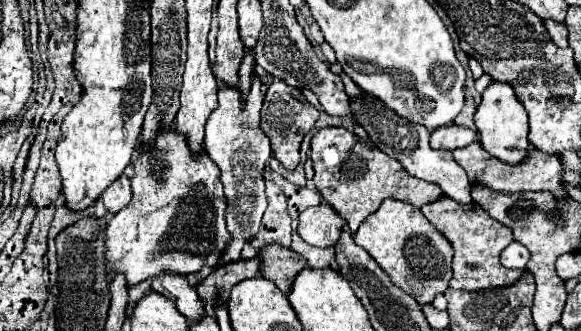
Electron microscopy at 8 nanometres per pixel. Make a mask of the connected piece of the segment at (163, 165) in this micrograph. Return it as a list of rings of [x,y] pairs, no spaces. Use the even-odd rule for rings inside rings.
[[[170,130],[170,134],[158,134],[158,138],[154,140],[154,146],[146,146],[148,150],[138,150],[138,154],[132,158],[132,168],[134,168],[134,176],[132,176],[132,200],[130,206],[124,206],[118,214],[114,214],[114,218],[108,224],[108,232],[106,232],[106,258],[108,258],[108,270],[110,272],[124,272],[126,280],[128,280],[128,288],[152,278],[164,270],[170,272],[178,272],[178,274],[194,274],[200,272],[204,266],[208,268],[216,268],[220,258],[222,258],[222,250],[226,250],[226,244],[230,242],[230,232],[226,230],[226,196],[222,190],[222,182],[218,180],[218,168],[214,166],[214,162],[210,162],[210,158],[206,158],[206,152],[198,154],[198,158],[194,158],[194,154],[190,154],[190,148],[186,146],[186,138],[182,138],[182,134],[178,134],[178,130]]]

